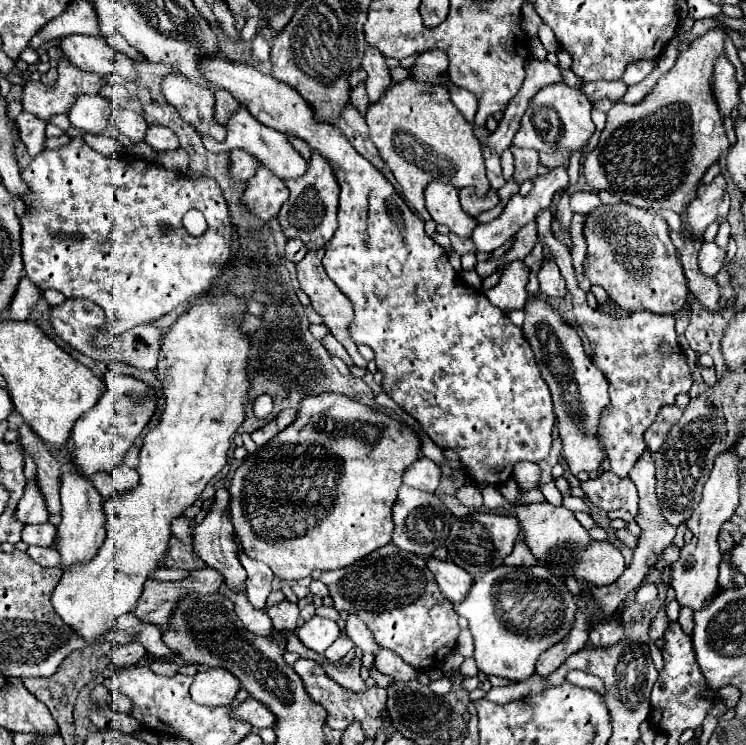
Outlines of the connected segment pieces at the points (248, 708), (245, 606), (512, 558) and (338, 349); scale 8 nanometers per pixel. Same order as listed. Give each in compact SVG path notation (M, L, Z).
M250 696L240 706L234 708L234 716L252 724L254 728L274 728L276 722L276 716L272 716L270 708L266 708L258 700L252 700Z
M224 588L224 596L228 596L228 600L234 602L236 614L238 614L238 618L242 620L244 628L248 628L250 632L260 634L260 636L272 634L270 616L266 614L266 610L254 608L254 606L248 602L248 598L246 598L244 592L232 592L232 588Z
M516 540L516 548L508 556L508 560L504 560L504 564L508 564L508 566L534 566L534 564L538 564L538 560L532 556L532 552L530 552L528 544L524 544L524 540Z
M328 334L328 336L322 340L322 344L324 344L324 348L326 348L332 356L338 356L338 358L342 358L342 360L346 362L346 366L352 366L352 360L350 360L348 352L344 350L344 346L340 346L340 342L338 342L332 334Z

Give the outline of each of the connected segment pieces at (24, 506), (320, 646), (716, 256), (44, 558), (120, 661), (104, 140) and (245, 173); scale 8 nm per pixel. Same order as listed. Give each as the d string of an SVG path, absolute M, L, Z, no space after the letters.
M30 480L26 484L26 492L18 504L16 510L16 518L22 524L40 524L40 522L48 522L50 514L46 510L44 504L44 496L40 496L40 488L36 484L36 480Z
M312 616L310 620L306 620L300 628L298 628L298 638L300 642L318 652L318 654L324 654L324 650L340 636L340 628L336 622L328 620L328 618L322 618L322 616Z
M704 242L698 252L698 266L704 276L714 276L722 268L726 250L718 248L714 242Z
M30 546L28 554L32 556L34 562L38 562L40 566L52 568L60 564L60 552L56 552L56 548L42 548L42 546Z
M132 638L132 642L116 646L112 652L112 662L116 664L116 668L124 668L124 666L132 666L132 664L140 664L146 656L146 648Z
M86 134L84 136L84 140L94 148L94 150L98 150L100 154L106 154L106 156L114 156L116 152L118 152L118 140L112 140L112 138L108 138L108 136L104 136L104 134L100 134L100 136L94 136L94 134Z
M232 150L230 162L232 162L232 178L236 180L250 180L256 174L256 168L260 166L260 162L252 160L252 156L248 156L248 152L244 150Z

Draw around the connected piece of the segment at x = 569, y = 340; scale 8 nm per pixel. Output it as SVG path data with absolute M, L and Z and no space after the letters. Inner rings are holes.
M530 298L524 306L524 338L530 342L536 362L542 370L542 378L550 386L554 400L554 414L558 418L558 430L562 438L562 454L568 462L568 470L576 476L578 472L598 470L604 458L596 432L602 408L608 404L608 380L592 360L584 354L580 336L562 322L560 314L554 312L542 298Z

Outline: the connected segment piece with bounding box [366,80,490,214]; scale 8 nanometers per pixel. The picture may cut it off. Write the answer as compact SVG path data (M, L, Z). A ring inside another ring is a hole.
M414 80L392 84L380 102L368 106L366 124L370 140L378 148L382 160L390 166L396 182L404 192L404 198L418 214L424 188L430 182L442 180L456 188L474 186L478 196L484 196L484 192L490 190L482 146L476 140L472 126L450 102L448 90L444 86L432 86Z

